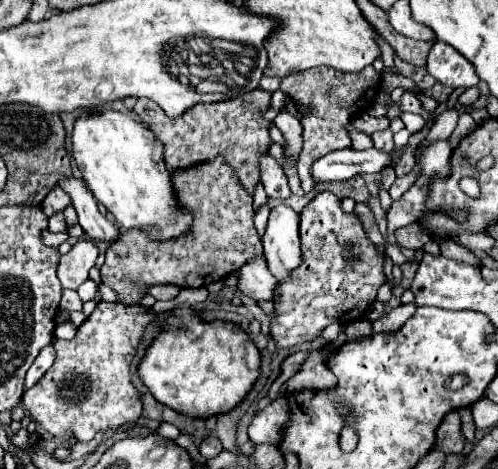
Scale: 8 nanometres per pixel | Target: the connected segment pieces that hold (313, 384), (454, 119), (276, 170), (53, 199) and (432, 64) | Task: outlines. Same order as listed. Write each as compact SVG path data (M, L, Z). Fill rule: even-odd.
M316 348L310 350L308 360L300 366L300 370L296 372L296 376L292 376L280 390L280 394L290 394L302 388L314 388L314 390L322 390L328 386L334 386L334 374L326 368L324 364L324 348Z
M452 108L452 110L442 112L442 114L436 118L436 122L434 122L430 134L426 136L426 140L442 140L442 138L450 136L450 132L452 132L452 130L456 128L456 124L458 124L458 118L460 118L460 110L458 110L458 108Z
M269 153L264 154L261 158L260 180L264 184L264 190L266 190L268 198L284 200L284 198L290 196L290 188L288 188L288 182L286 182L286 176L284 176L282 168L278 166L278 162Z
M54 188L54 190L48 194L48 198L42 202L42 208L44 208L44 212L50 216L50 214L54 214L54 212L64 210L68 204L70 204L70 198L62 192L62 188Z
M436 42L428 56L428 74L440 84L452 88L470 88L480 82L474 66L452 46Z

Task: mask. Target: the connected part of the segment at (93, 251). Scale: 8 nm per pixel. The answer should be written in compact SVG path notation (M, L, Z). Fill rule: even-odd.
M80 238L68 254L60 258L58 278L62 288L78 290L78 286L88 278L88 270L98 258L98 244L92 238Z

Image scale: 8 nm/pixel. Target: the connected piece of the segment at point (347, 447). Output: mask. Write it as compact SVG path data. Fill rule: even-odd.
M348 420L348 422L344 424L342 432L340 432L340 448L342 448L344 452L350 452L350 450L356 448L356 444L358 444L358 432L356 432L356 428L354 428Z

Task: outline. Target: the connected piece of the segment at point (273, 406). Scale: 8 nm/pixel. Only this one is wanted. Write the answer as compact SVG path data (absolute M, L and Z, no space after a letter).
M276 398L264 410L260 410L250 422L248 434L254 444L280 442L280 428L288 420L288 406L284 398Z

